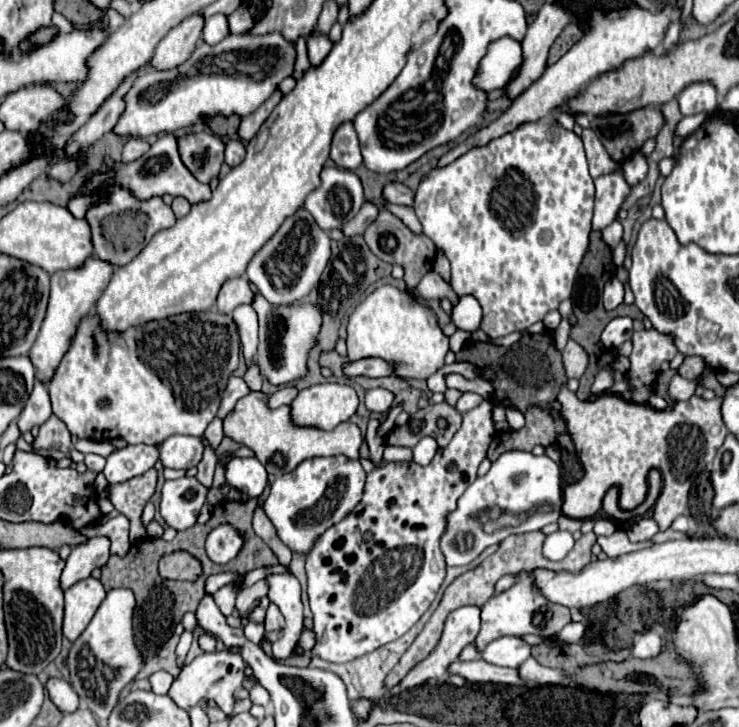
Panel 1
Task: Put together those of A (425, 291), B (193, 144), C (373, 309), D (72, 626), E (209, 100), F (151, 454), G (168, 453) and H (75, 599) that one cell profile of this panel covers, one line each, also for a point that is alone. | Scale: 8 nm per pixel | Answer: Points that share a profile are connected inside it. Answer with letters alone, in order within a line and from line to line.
A
B
C
D H
E
F
G

